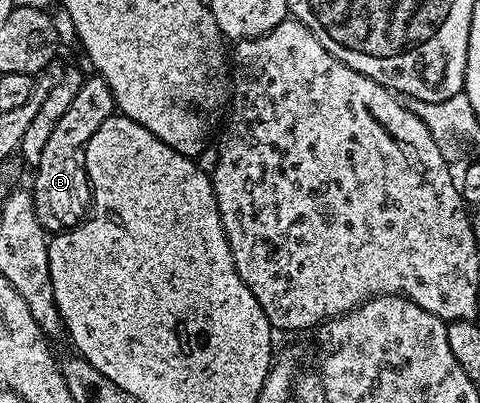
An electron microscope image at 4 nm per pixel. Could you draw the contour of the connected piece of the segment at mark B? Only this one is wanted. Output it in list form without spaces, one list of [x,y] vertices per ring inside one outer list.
[[[98,77],[84,78],[81,89],[77,89],[77,97],[65,109],[61,116],[61,121],[57,121],[57,126],[53,128],[53,134],[49,136],[49,142],[45,145],[45,150],[41,153],[41,161],[34,164],[35,187],[30,188],[33,197],[33,209],[37,213],[37,221],[48,233],[62,233],[72,231],[80,223],[88,218],[93,207],[93,192],[91,182],[87,176],[87,162],[85,161],[85,150],[83,146],[101,129],[101,121],[105,121],[109,116],[116,114],[115,98],[109,89],[109,85],[104,79]]]

